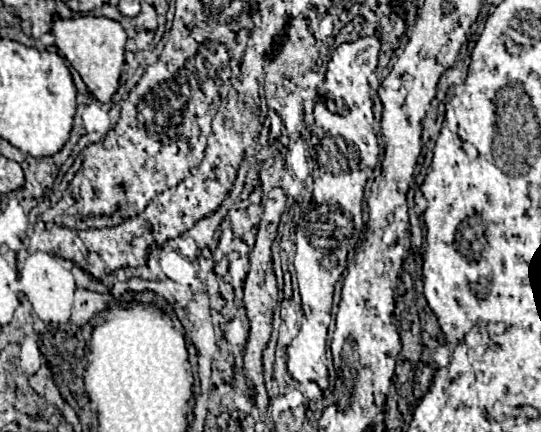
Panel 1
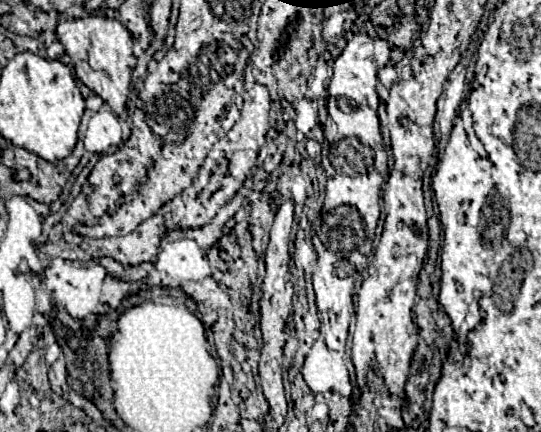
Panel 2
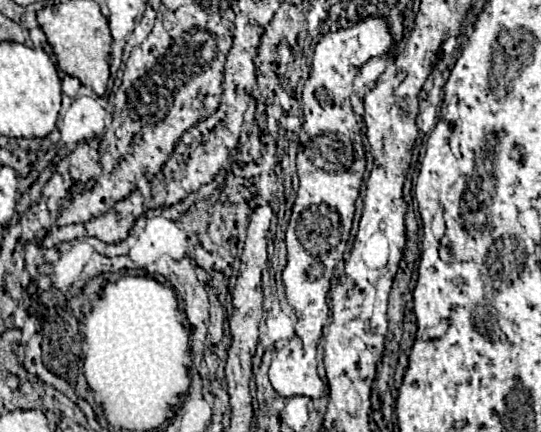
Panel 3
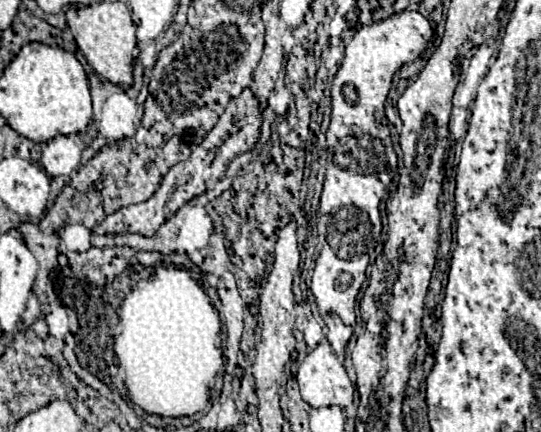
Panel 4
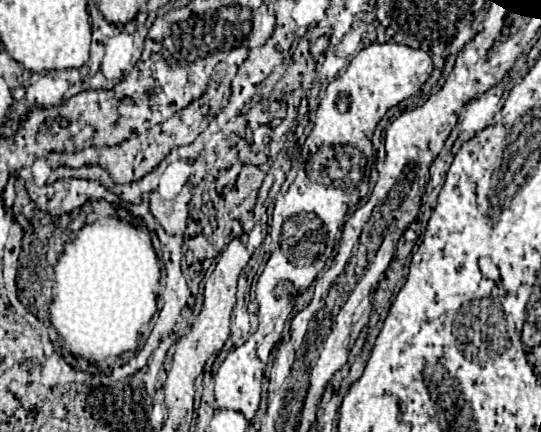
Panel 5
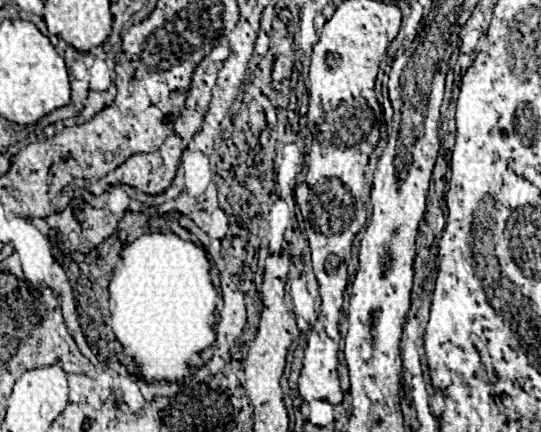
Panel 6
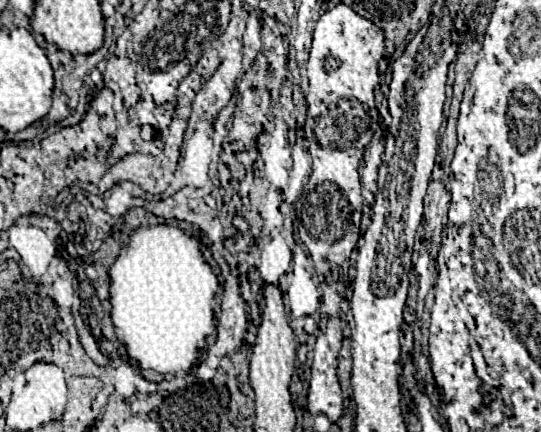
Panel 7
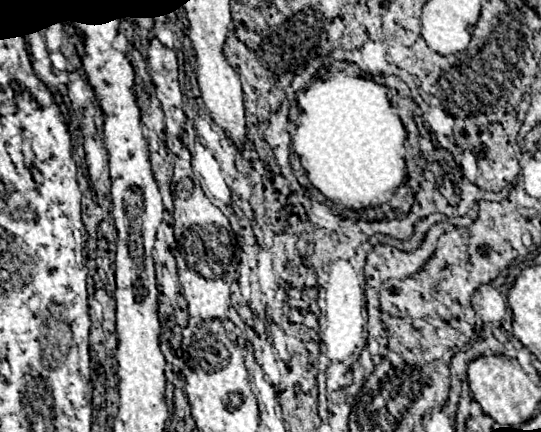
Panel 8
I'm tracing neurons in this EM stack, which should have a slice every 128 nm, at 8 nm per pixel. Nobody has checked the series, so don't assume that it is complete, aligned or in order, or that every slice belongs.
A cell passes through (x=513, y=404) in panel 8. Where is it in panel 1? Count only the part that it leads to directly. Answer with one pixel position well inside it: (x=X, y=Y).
(x=95, y=46)

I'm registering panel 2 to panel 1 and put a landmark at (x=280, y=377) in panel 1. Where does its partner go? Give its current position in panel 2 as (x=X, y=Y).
(x=304, y=382)

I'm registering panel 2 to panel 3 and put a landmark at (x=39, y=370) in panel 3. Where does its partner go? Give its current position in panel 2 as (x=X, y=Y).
(x=66, y=380)

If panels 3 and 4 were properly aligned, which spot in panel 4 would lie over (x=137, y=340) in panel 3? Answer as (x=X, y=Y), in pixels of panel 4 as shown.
(x=169, y=347)

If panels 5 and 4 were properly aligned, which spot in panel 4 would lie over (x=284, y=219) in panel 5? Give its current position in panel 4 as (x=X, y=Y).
(x=322, y=213)

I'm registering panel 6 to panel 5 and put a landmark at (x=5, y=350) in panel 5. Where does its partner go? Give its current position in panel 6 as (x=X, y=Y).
(x=84, y=404)

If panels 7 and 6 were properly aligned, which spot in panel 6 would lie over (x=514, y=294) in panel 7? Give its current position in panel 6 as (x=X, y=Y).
(x=514, y=287)

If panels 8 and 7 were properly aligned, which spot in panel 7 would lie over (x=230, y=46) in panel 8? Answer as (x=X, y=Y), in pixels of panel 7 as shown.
(x=259, y=403)

